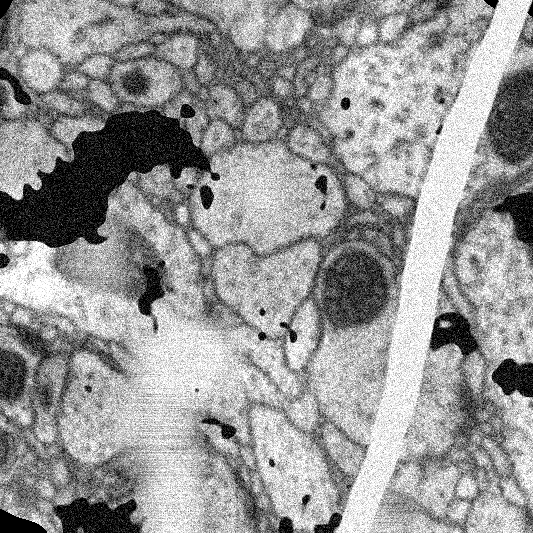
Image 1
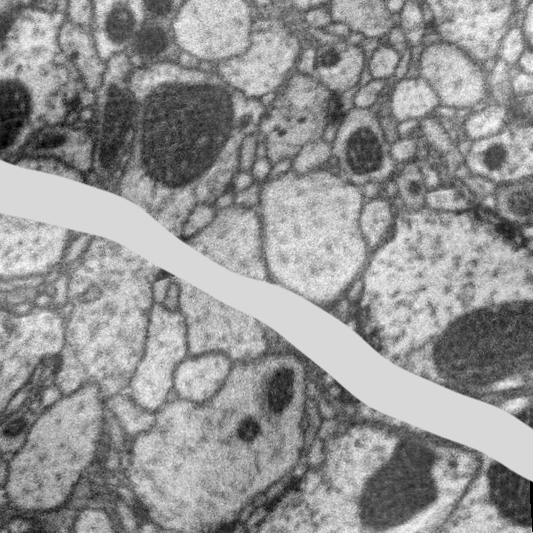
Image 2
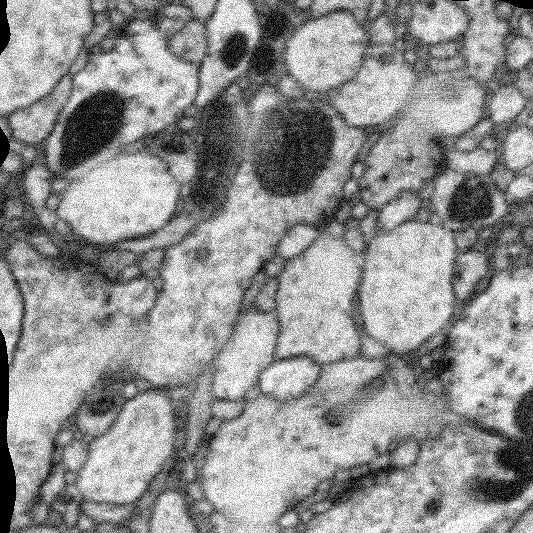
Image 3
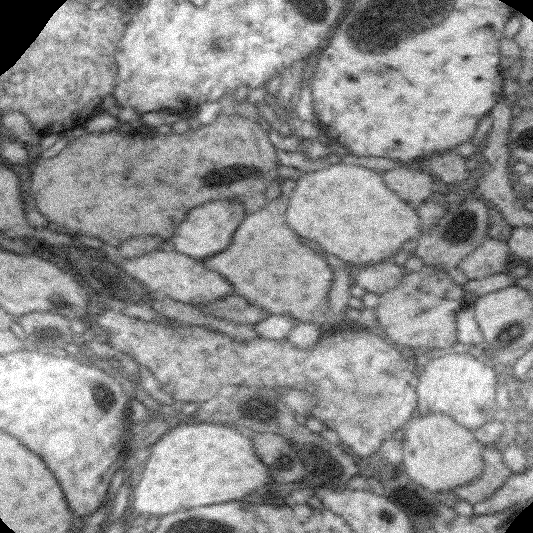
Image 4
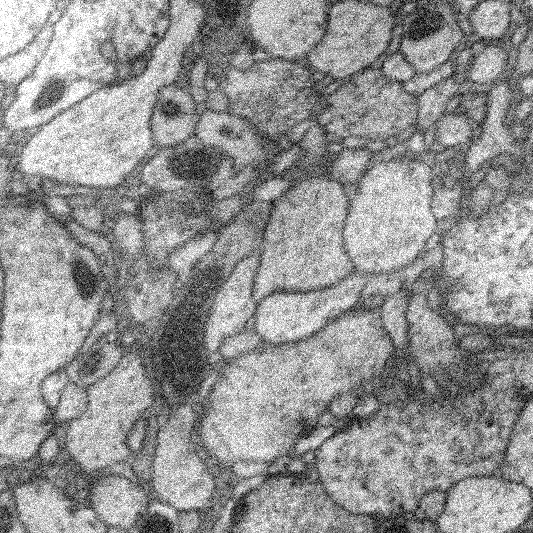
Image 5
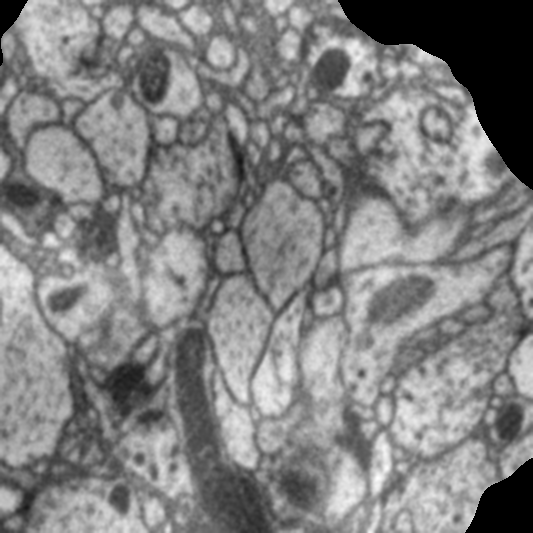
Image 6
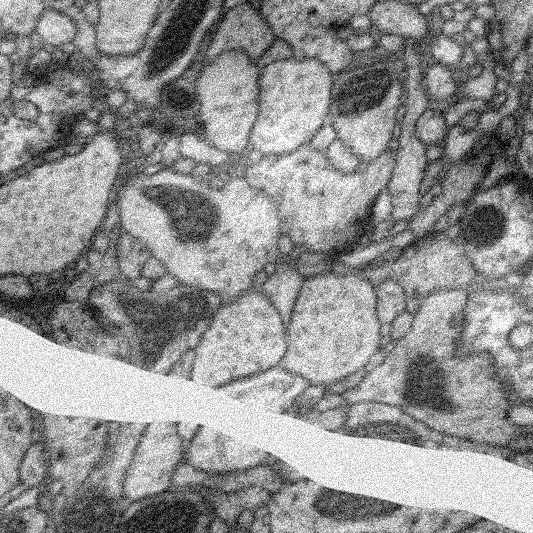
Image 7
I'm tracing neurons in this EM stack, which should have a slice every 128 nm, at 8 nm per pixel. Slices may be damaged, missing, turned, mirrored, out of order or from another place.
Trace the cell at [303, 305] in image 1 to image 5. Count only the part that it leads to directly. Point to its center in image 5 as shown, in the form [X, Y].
[283, 318]

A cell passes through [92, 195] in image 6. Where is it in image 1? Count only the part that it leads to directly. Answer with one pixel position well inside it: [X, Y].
[25, 161]

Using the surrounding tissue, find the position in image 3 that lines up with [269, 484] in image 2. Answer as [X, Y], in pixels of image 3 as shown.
[350, 463]

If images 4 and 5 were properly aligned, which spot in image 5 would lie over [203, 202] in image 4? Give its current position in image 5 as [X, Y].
[297, 338]

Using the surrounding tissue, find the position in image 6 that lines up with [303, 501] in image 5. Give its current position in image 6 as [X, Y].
[419, 488]

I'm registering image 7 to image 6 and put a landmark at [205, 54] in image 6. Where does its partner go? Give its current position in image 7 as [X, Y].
[417, 113]

